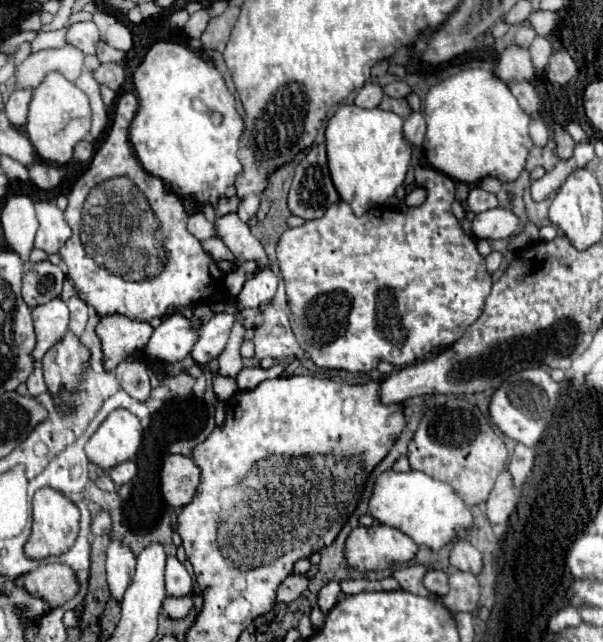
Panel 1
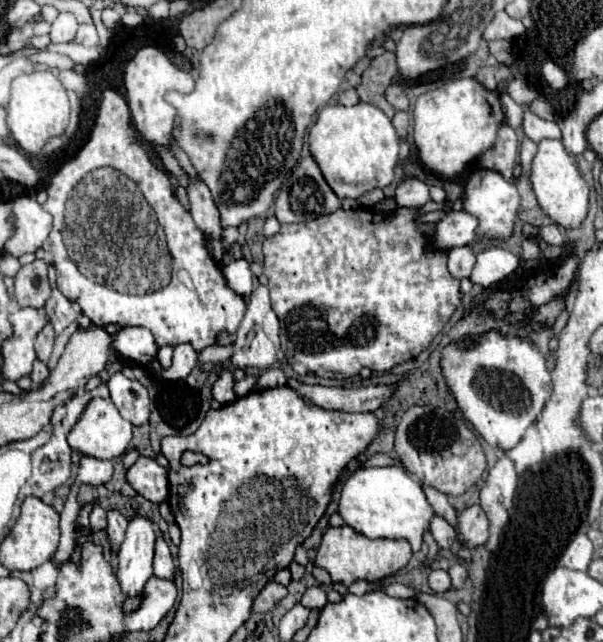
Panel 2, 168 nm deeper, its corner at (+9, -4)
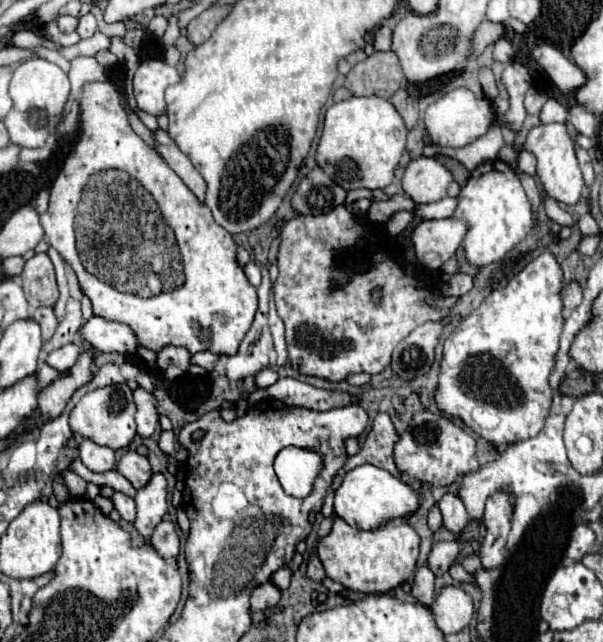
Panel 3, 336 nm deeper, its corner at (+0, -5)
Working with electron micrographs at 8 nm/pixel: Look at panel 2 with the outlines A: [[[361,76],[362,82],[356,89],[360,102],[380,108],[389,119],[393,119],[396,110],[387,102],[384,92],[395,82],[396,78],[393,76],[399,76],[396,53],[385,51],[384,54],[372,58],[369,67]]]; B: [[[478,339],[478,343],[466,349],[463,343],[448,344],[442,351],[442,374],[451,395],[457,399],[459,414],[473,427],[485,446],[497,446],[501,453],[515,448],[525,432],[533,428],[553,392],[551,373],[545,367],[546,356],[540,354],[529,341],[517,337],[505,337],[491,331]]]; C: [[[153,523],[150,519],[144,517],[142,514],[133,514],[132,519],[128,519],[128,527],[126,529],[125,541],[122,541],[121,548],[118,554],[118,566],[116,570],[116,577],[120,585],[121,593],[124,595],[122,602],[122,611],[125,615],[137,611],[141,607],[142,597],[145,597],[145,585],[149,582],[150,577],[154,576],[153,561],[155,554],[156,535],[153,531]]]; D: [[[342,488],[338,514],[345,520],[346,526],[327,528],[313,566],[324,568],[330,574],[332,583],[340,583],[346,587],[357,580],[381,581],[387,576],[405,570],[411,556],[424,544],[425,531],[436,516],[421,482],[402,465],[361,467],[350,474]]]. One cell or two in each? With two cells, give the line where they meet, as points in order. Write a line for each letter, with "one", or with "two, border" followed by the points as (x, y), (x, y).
A: one
B: one
C: one
D: two, border (346, 526), (350, 525), (371, 538), (404, 539), (413, 553)

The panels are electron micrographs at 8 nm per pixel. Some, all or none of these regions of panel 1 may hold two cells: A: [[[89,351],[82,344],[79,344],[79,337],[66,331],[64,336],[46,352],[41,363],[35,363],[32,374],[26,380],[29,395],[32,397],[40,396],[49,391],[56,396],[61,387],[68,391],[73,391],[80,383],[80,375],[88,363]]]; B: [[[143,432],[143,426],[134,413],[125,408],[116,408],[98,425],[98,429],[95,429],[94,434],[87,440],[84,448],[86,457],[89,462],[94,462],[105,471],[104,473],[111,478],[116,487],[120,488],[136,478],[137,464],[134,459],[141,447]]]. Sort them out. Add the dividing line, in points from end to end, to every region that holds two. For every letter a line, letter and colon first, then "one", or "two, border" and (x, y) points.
A: two, border (41, 363), (44, 383), (48, 390)
B: two, border (133, 460), (116, 463), (105, 471)

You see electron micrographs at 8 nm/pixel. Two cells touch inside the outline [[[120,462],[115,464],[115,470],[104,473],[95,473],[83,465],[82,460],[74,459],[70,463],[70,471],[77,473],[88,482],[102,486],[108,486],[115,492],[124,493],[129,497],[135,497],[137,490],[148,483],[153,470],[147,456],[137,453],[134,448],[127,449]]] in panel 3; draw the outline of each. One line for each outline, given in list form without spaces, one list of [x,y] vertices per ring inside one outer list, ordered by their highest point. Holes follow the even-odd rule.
[[[134,448],[127,449],[115,470],[123,475],[135,489],[141,489],[148,483],[153,470],[147,456],[137,453]]]
[[[74,459],[71,461],[70,471],[77,473],[80,477],[88,482],[102,486],[108,486],[113,489],[115,492],[124,493],[124,495],[128,495],[129,497],[135,497],[137,493],[137,489],[130,484],[130,481],[127,481],[123,475],[117,473],[116,470],[106,471],[104,473],[95,473],[94,471],[90,471],[87,469],[85,465],[83,465],[82,460]]]

